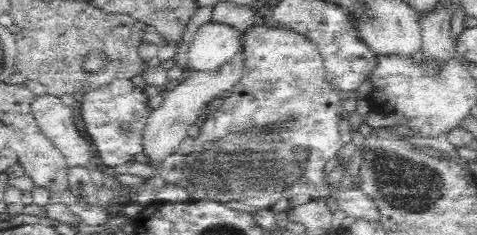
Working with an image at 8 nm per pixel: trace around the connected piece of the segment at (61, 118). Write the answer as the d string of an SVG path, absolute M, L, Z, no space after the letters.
M48 94L37 97L32 103L31 113L36 119L40 130L48 137L48 140L66 157L69 167L87 167L89 162L96 161L96 152L92 142L86 140L78 126L74 124L73 108L62 103L61 97Z

